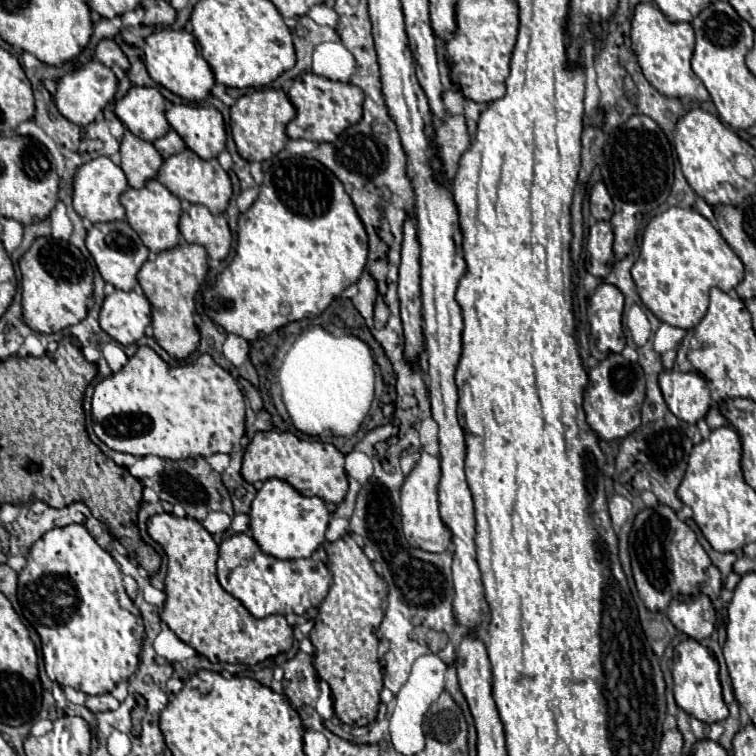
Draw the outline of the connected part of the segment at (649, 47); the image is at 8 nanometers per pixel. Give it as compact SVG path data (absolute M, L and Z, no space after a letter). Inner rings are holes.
M640 3L634 9L632 19L632 47L638 55L644 77L658 93L674 99L688 97L696 103L706 103L710 99L710 93L706 91L704 83L696 79L690 65L694 53L694 31L688 23L670 23L656 5Z

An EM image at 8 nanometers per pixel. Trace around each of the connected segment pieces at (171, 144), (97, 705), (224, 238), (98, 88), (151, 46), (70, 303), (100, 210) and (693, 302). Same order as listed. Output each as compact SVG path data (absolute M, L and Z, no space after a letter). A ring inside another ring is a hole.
M170 129L166 137L154 141L154 147L156 147L156 149L160 151L160 155L166 159L166 157L170 157L170 155L176 155L176 153L184 151L184 149L186 149L186 143L182 141L182 137L180 137L174 129Z
M104 693L104 695L94 695L94 697L88 697L86 699L86 707L92 711L92 713L100 713L100 711L112 711L120 705L118 699L114 699L110 693Z
M190 205L180 217L180 233L188 243L206 247L212 259L222 261L230 253L232 233L224 215L212 215L204 205Z
M90 61L86 63L84 67L64 75L60 81L58 81L58 91L54 95L54 101L56 101L56 107L58 111L70 119L72 123L76 125L88 125L96 119L96 115L110 103L114 101L114 95L116 95L116 89L118 89L118 79L114 75L114 71L110 71L106 65L98 63L98 61Z
M160 29L160 31L152 33L150 37L146 37L144 55L146 55L144 63L146 63L150 77L186 101L204 101L216 83L214 71L202 59L192 33L174 31L174 29Z
M38 237L20 259L22 271L22 309L24 321L38 333L58 333L80 323L88 313L88 303L94 291L92 261L68 241Z
M108 157L92 159L90 163L82 165L74 177L74 209L80 217L92 223L106 223L106 221L122 221L124 207L120 205L120 195L128 189L126 175L122 167L114 165Z
M670 207L648 223L640 257L632 267L632 277L642 303L662 323L690 329L706 315L710 289L734 289L744 279L744 265L722 235L696 209Z

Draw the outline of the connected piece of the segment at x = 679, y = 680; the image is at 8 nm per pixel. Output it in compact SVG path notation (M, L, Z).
M684 639L674 649L672 677L674 677L676 703L686 713L690 713L692 717L696 717L696 719L700 719L704 723L716 723L716 721L724 721L728 717L728 707L724 705L720 679L718 679L718 663L710 655L710 651L706 647L702 647L698 641Z

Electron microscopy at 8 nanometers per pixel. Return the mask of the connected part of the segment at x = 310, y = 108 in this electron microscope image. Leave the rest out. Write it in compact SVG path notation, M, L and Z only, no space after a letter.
M306 73L294 79L294 85L288 91L290 101L294 103L298 115L286 127L290 139L308 139L314 143L334 141L346 127L352 127L362 119L362 99L364 93L352 83L330 81L314 73Z

